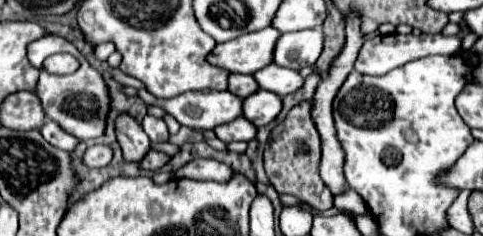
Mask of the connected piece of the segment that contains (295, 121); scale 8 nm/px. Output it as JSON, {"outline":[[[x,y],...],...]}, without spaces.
{"outline":[[[313,99],[301,101],[275,127],[275,131],[271,133],[271,141],[265,149],[265,171],[279,195],[293,195],[317,211],[327,211],[333,207],[333,193],[329,191],[329,187],[325,187],[323,179],[319,177],[321,137],[319,131],[315,129],[311,111]]]}

